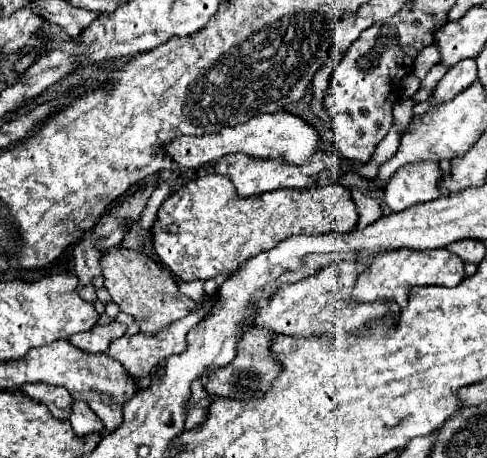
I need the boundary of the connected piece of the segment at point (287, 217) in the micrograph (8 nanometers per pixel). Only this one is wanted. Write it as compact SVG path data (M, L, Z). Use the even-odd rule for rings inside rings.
M206 175L186 183L180 191L170 195L154 223L154 249L166 269L170 269L182 281L206 281L222 273L230 275L250 257L276 247L280 241L292 235L318 235L318 233L348 233L358 223L358 211L350 197L350 189L340 183L310 189L276 189L252 197L238 197L232 181L226 175Z

